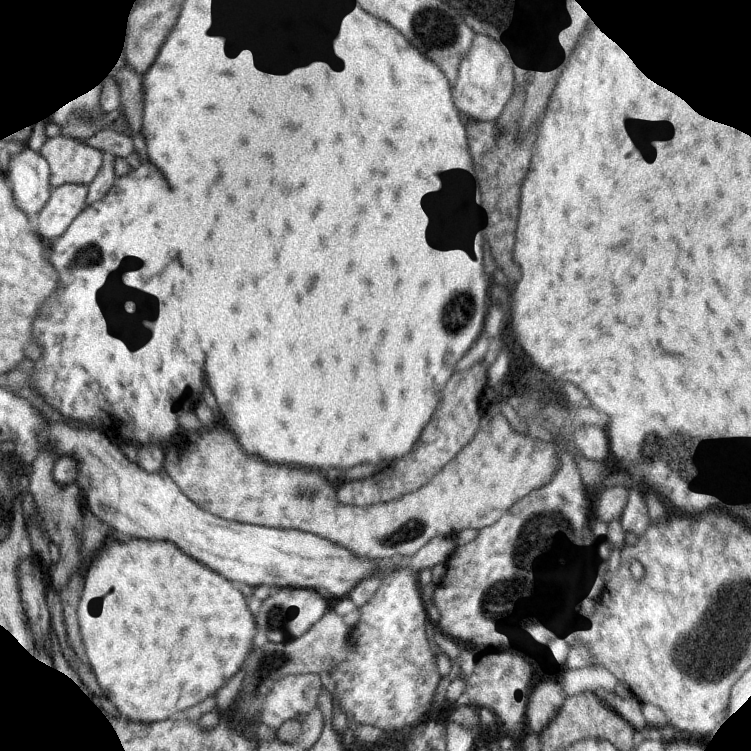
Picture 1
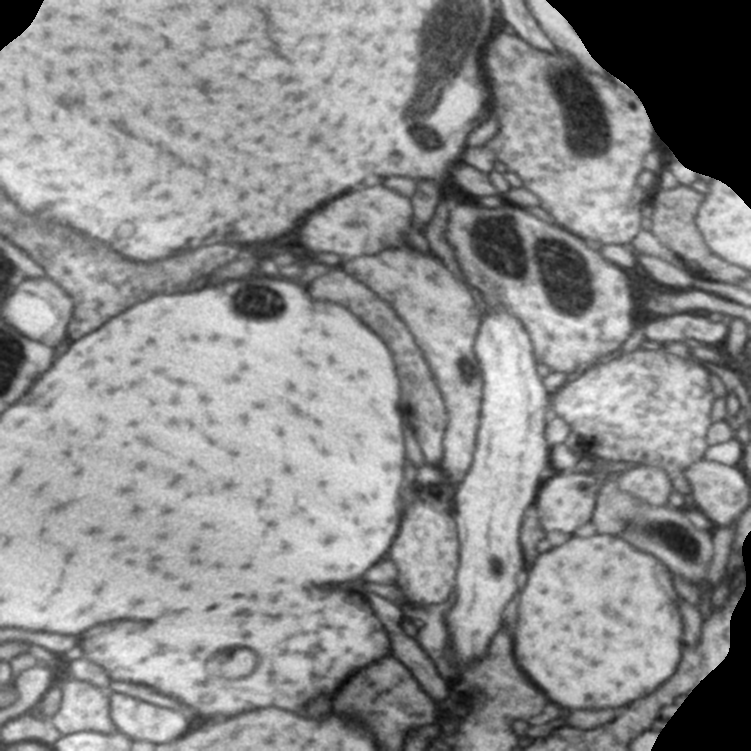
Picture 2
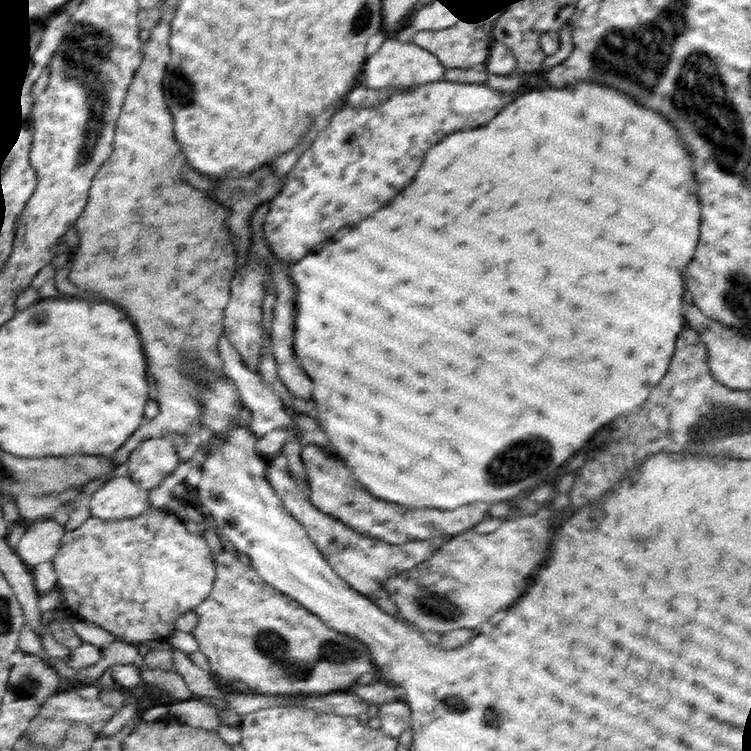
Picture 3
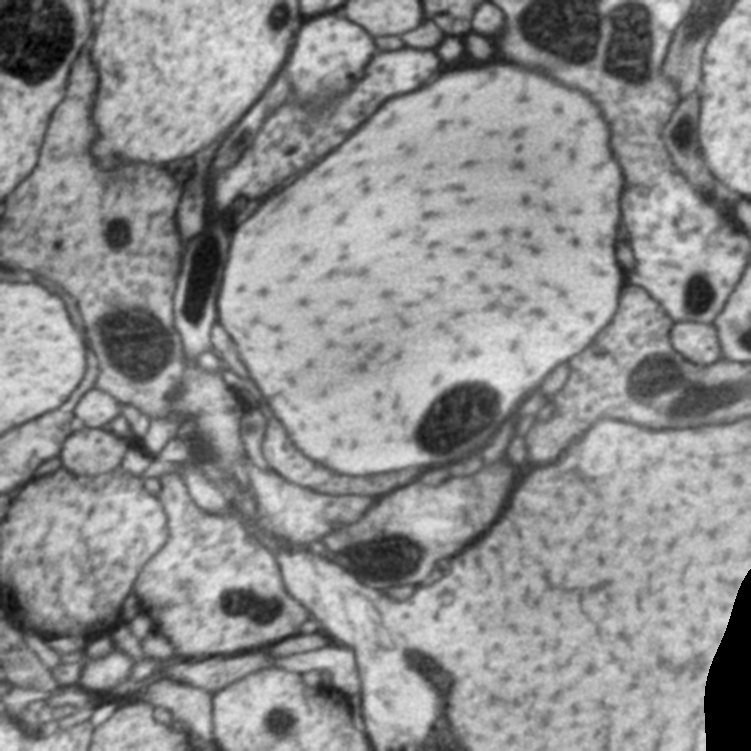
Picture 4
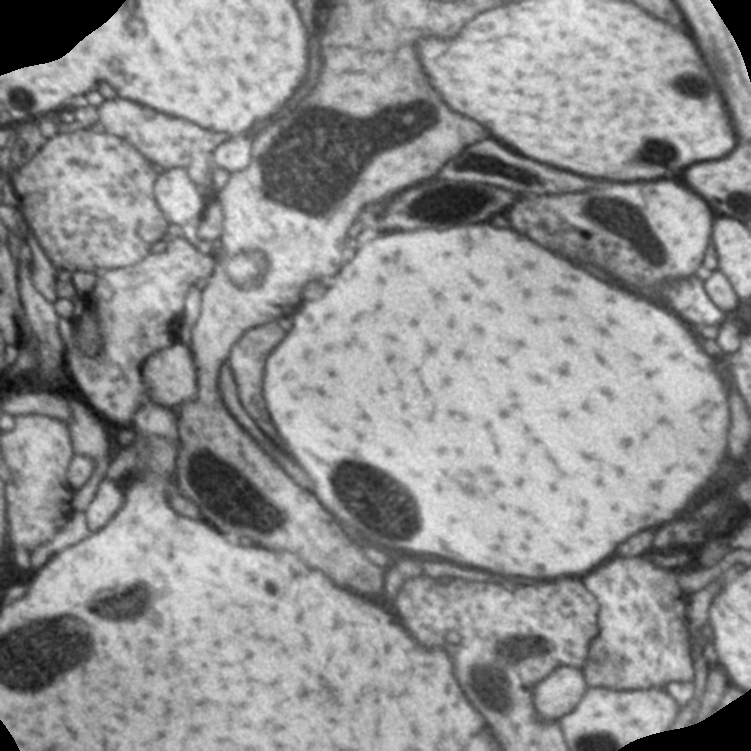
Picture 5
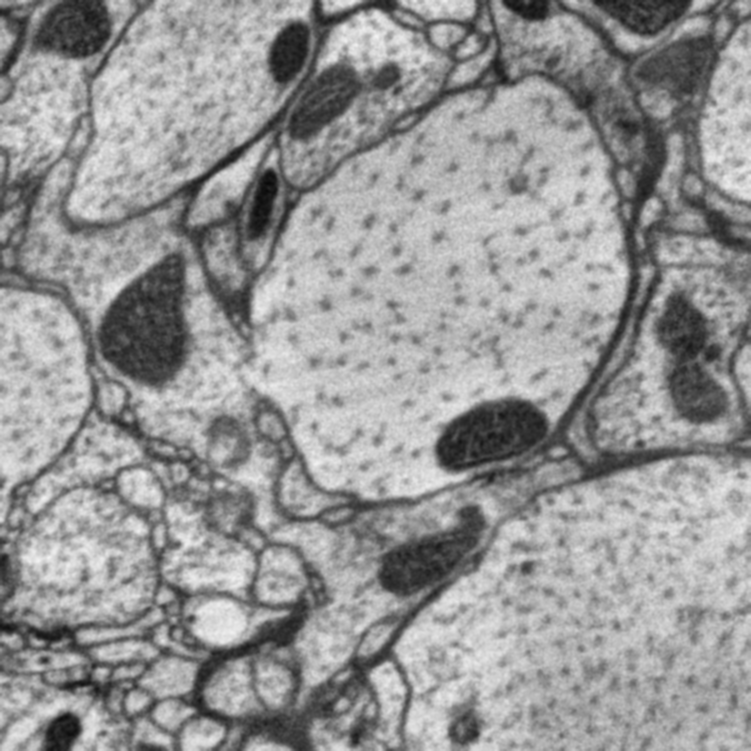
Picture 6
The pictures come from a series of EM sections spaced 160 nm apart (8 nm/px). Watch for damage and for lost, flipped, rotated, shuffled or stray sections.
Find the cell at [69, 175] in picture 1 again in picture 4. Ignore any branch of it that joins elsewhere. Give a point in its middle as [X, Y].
[394, 15]

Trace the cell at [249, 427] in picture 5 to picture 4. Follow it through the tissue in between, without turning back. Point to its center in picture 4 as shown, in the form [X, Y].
[252, 429]

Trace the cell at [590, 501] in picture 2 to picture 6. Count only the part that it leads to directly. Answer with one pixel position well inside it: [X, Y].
[111, 398]

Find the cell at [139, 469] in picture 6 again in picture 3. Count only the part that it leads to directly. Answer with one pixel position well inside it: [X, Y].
[119, 499]

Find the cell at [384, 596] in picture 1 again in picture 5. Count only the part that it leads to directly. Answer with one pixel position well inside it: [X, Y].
[88, 197]

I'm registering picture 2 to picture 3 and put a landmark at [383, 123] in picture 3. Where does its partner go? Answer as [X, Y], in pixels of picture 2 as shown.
[195, 668]

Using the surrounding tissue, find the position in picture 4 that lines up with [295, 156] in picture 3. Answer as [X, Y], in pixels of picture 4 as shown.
[223, 130]

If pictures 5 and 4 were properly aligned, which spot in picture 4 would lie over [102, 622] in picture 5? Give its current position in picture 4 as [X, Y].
[443, 731]

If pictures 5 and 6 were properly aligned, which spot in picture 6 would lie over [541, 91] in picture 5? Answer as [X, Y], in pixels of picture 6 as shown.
[190, 104]

